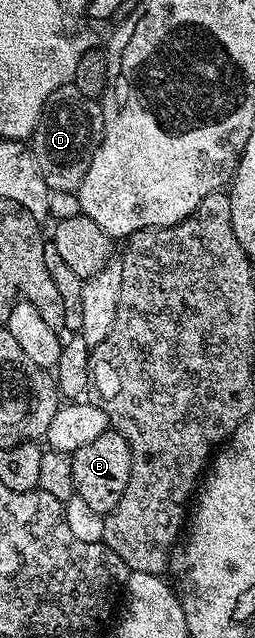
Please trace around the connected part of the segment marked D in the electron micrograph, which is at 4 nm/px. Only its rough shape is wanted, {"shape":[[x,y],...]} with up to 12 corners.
{"shape":[[55,89],[29,142],[48,191],[78,191],[102,105]]}

